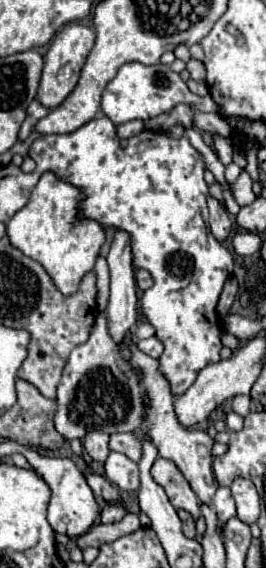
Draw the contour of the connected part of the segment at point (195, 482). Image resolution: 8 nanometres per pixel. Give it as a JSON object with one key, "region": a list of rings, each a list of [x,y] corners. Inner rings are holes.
{"region":[[[99,313],[89,339],[71,351],[61,383],[57,387],[57,411],[55,411],[57,433],[63,439],[71,441],[71,439],[83,439],[85,433],[95,429],[103,433],[145,429],[153,437],[159,455],[163,459],[173,461],[177,469],[183,473],[183,477],[189,481],[195,495],[203,503],[211,505],[211,499],[217,491],[213,477],[211,437],[205,431],[185,429],[181,427],[181,423],[177,423],[177,417],[173,415],[173,395],[169,391],[169,381],[159,371],[159,359],[141,353],[135,345],[131,345],[131,349],[133,357],[131,361],[125,361],[107,331],[105,313]],[[133,367],[145,375],[141,381],[137,381],[137,377],[133,375]],[[143,395],[149,395],[151,399],[149,407],[145,407]]]}

